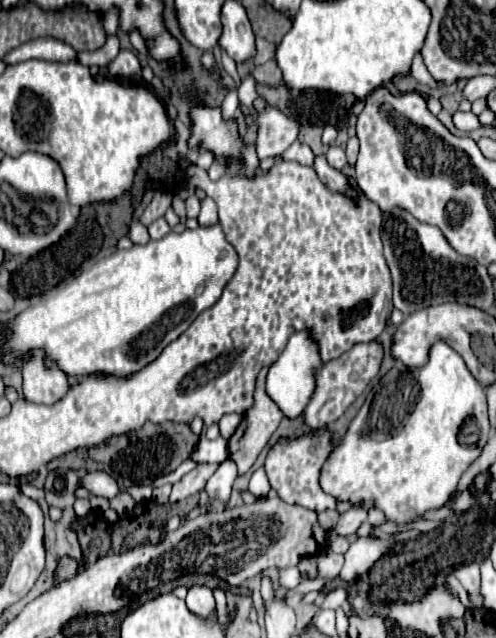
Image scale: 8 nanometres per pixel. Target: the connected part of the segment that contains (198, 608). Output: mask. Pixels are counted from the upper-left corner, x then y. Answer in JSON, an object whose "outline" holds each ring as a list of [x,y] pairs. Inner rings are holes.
{"outline":[[[195,585],[187,591],[187,597],[185,597],[185,603],[189,607],[191,613],[199,615],[199,617],[209,617],[215,609],[215,599],[213,599],[213,593],[209,587],[205,585]]]}

